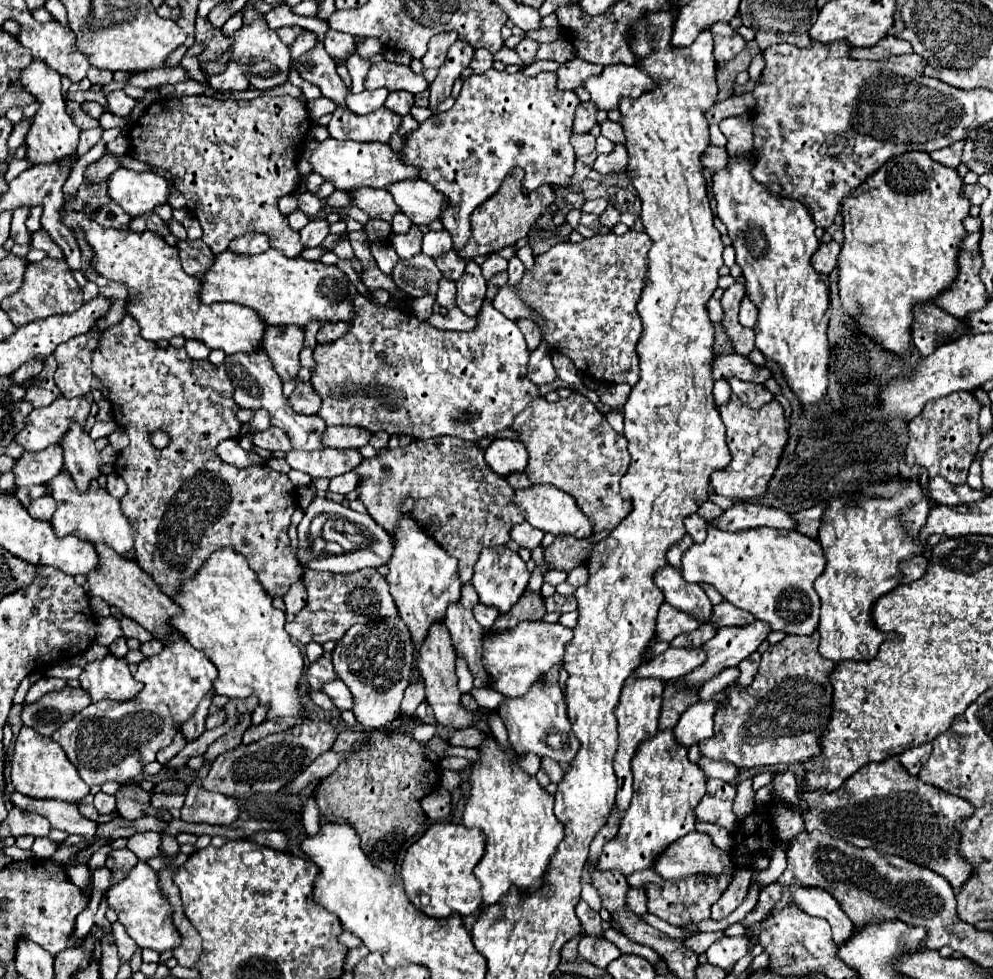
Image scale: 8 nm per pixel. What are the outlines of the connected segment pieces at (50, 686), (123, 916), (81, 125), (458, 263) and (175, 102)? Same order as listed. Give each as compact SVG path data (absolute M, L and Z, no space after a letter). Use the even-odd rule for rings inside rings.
M39 678L31 690L27 692L27 698L25 698L25 704L31 704L35 702L37 698L41 698L43 694L47 692L53 692L53 690L61 690L67 686L67 680L61 680L61 678Z
M137 862L137 866L121 882L113 884L107 892L107 904L117 912L119 922L125 926L127 934L137 942L139 948L151 948L163 952L179 946L181 936L171 922L171 906L159 892L157 872L151 870L149 864Z
M67 102L67 114L71 116L75 126L81 131L100 125L97 120L93 120L91 116L87 116L87 114L79 108L79 102Z
M453 250L451 252L445 252L443 256L437 256L435 258L435 264L437 264L437 268L441 270L441 274L443 276L447 276L447 278L451 278L451 280L459 280L461 278L461 274L463 274L463 264L465 264L465 260L461 260Z
M203 94L169 100L161 98L147 106L143 116L131 124L129 156L171 174L175 188L187 200L187 210L201 222L201 240L207 242L211 252L219 254L227 250L231 240L247 232L261 232L269 236L271 248L283 250L283 254L289 258L297 258L305 248L299 242L299 234L280 213L277 198L293 194L297 186L297 158L305 146L309 128L311 122L307 106L291 96L261 96L253 100L219 100Z

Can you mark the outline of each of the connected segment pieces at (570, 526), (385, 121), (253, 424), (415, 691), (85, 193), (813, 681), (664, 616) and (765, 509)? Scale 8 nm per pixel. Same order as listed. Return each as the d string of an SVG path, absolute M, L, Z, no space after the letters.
M533 484L531 488L523 488L523 490L515 490L515 496L511 500L515 506L519 506L525 512L525 520L533 526L539 528L543 532L551 532L555 536L559 534L571 534L579 540L589 538L591 536L591 522L587 516L583 516L583 512L577 508L575 500L565 494L563 490L551 486L551 484Z
M385 106L365 116L353 114L347 108L337 108L329 122L329 136L335 140L387 142L399 124L401 116Z
M255 410L251 420L249 420L249 432L257 432L257 430L267 430L269 424L269 414L265 410Z
M423 680L417 684L409 686L405 692L405 698L401 702L401 720L409 720L415 714L415 708L425 700L425 690L423 690Z
M81 184L75 198L65 202L67 210L79 210L105 228L129 228L131 216L107 196L107 184Z
M819 634L811 636L785 636L779 644L769 646L763 652L759 672L751 688L739 692L737 686L729 686L729 704L715 714L715 734L709 740L699 742L703 756L713 760L727 760L737 768L761 768L775 764L805 762L821 752L819 738L831 718L831 682L829 676L835 664L817 652Z
M667 602L659 608L659 616L657 616L657 626L655 626L655 634L657 640L665 640L671 642L675 636L691 632L695 628L699 628L701 622L695 620L695 616L687 614L687 612L679 612L677 608L671 608Z
M737 502L733 508L725 510L721 518L715 520L715 526L729 530L729 532L761 528L761 526L795 530L795 520L791 518L791 514L787 514L785 510L779 510L779 508L751 504L751 502Z

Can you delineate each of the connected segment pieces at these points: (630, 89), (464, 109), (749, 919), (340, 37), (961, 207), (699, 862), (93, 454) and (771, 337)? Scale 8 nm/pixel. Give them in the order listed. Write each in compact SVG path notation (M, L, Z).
M605 66L599 76L583 82L591 102L601 110L613 110L621 98L637 98L655 86L657 82L637 66Z
M491 68L491 72L469 76L463 82L461 96L457 96L451 110L433 114L431 118L421 122L421 126L415 132L411 132L411 136L407 136L401 150L403 162L417 166L421 180L429 182L437 192L441 192L447 198L447 208L443 210L439 220L443 222L445 230L451 232L457 250L463 248L463 244L471 236L469 216L475 210L475 206L483 204L489 196L493 196L499 190L503 178L515 166L521 166L525 170L525 190L537 190L543 184L569 186L575 170L575 150L569 138L577 106L579 98L575 96L575 92L557 88L555 72L541 72L535 78L531 78L521 72L507 74L505 70L497 72Z
M771 884L769 888L765 888L759 894L757 906L741 920L745 930L747 930L747 924L755 924L755 920L763 920L763 916L767 916L767 912L773 908L773 904L775 904L775 900L779 900L779 896L781 896L781 886L779 884Z
M329 28L325 32L323 44L325 44L325 48L327 48L327 52L329 52L331 58L341 58L341 60L347 60L349 54L355 50L353 36L343 34L343 32L337 32L333 28Z
M903 152L891 160L887 160L877 172L873 172L859 188L857 194L849 194L843 198L843 234L845 234L845 242L841 246L841 254L839 254L839 296L841 296L841 306L843 310L855 318L855 322L859 324L859 328L869 334L875 342L879 342L881 346L885 346L887 350L907 356L907 346L911 344L911 322L913 322L913 304L917 302L929 302L933 296L941 294L943 290L947 290L955 276L957 276L957 250L959 244L963 242L963 238L967 236L965 228L963 228L963 218L969 214L969 200L963 196L963 180L957 174L955 168L947 168L943 164L937 164L935 160L931 160L931 156L927 152Z
M689 832L679 838L659 860L655 860L655 872L665 880L679 880L691 874L721 874L731 868L727 852L717 848L707 834Z
M77 424L67 430L67 436L63 436L59 446L63 448L63 464L81 492L89 488L89 482L93 478L99 478L99 466L105 462L113 462L117 456L110 444L97 452L89 434L83 430L83 426Z
M753 152L731 156L727 168L713 174L713 196L717 200L717 216L727 226L727 234L733 240L733 248L737 254L737 264L743 270L747 298L757 306L759 318L755 324L755 346L763 352L765 358L771 358L781 364L785 372L785 380L791 390L797 394L801 404L817 404L825 398L829 378L829 340L827 340L827 324L829 324L829 280L827 276L815 272L811 266L811 256L819 248L819 240L813 234L815 224L809 210L797 202L783 196L775 196L767 190L767 186L759 184L753 176L755 156Z

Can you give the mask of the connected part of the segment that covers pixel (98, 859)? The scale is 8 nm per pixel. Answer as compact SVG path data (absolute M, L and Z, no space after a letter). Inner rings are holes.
M110 844L105 846L101 846L99 850L95 850L93 854L91 854L91 858L89 858L89 862L87 862L87 866L89 866L89 870L93 872L95 868L101 868L101 866L105 866L105 858L107 858L107 854L111 852L113 848Z

